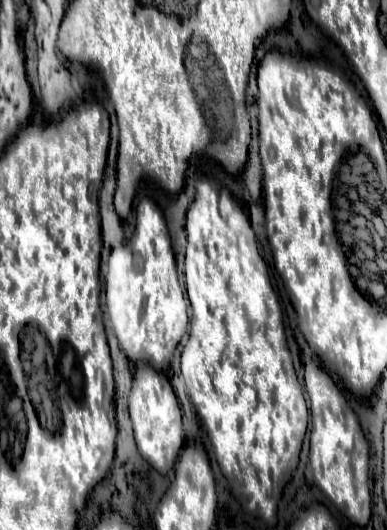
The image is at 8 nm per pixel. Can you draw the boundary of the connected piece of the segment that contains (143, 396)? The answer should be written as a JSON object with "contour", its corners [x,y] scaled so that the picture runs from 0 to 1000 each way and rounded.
{"contour":[[[354,689],[349,711],[344,711],[344,730],[333,742],[333,779],[339,779],[339,798],[344,798],[344,817],[349,817],[349,836],[354,836],[359,858],[406,892],[432,896],[447,885],[452,866],[478,832],[463,760],[437,726],[437,715],[385,689]]]}

